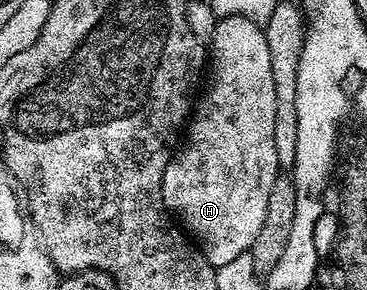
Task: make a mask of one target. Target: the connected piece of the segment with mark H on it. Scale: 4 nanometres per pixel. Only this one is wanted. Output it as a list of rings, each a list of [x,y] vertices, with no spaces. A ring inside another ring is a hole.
[[[225,16],[217,19],[216,28],[210,37],[210,43],[212,43],[212,48],[210,44],[212,89],[201,100],[199,97],[198,103],[195,105],[194,111],[190,116],[191,123],[186,128],[186,139],[183,141],[183,144],[185,143],[184,149],[182,149],[182,144],[179,151],[175,153],[174,159],[166,166],[166,174],[162,174],[162,198],[164,199],[164,206],[168,209],[169,213],[179,217],[183,227],[193,237],[195,237],[194,235],[197,236],[195,239],[198,241],[205,258],[212,263],[213,268],[217,269],[226,266],[226,262],[234,262],[234,258],[238,258],[238,254],[249,251],[254,238],[258,238],[258,230],[262,230],[262,222],[266,218],[266,201],[270,198],[270,186],[274,186],[281,167],[278,162],[278,154],[274,154],[274,74],[270,71],[270,46],[266,46],[266,34],[263,27],[256,24],[250,18]]]

